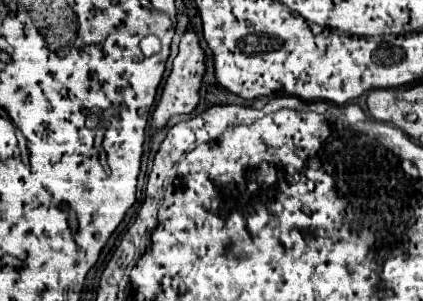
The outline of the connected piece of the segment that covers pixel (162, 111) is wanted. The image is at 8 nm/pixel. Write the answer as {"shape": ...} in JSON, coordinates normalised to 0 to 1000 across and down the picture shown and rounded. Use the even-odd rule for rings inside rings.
{"shape":[[[447,80],[437,113],[428,120],[428,140],[423,140],[423,179],[418,193],[409,199],[409,233],[395,259],[395,279],[385,292],[385,319],[362,372],[362,399],[357,399],[357,445],[390,425],[395,399],[404,385],[418,385],[418,379],[452,379],[466,346],[470,346],[470,299],[475,299],[475,266],[480,266],[480,246],[485,246],[485,173],[480,159],[470,153],[470,126],[456,100],[456,86]]]}

